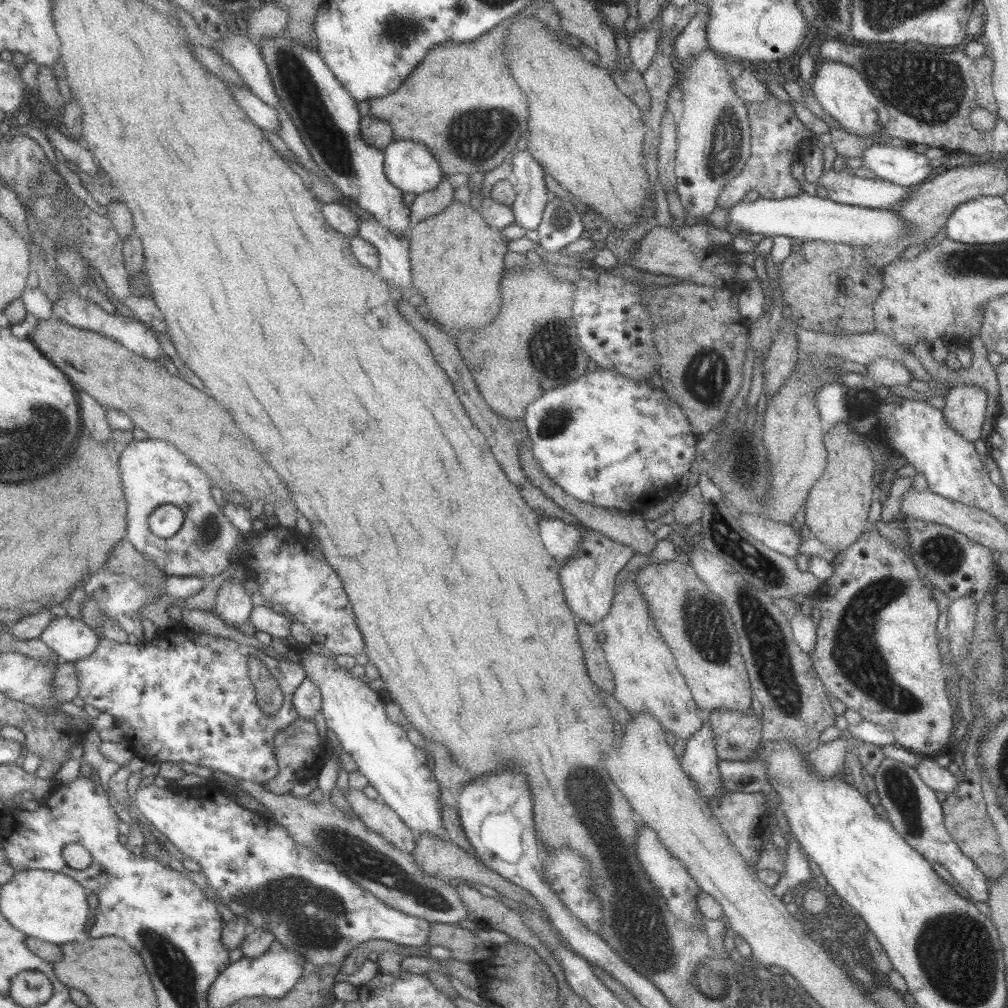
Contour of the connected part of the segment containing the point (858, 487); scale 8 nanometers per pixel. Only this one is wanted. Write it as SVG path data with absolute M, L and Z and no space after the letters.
M851 418L849 420L849 423L839 423L837 425L833 425L830 429L827 429L822 436L823 446L825 447L825 452L827 453L826 456L826 465L823 469L823 472L821 473L821 476L813 483L813 486L811 487L811 490L809 491L809 494L807 495L807 498L804 502L803 509L803 516L804 516L804 532L812 537L815 537L823 546L826 546L829 550L836 550L836 552L841 552L842 550L845 550L850 544L853 544L859 536L861 536L861 533L864 531L865 526L868 525L867 523L867 512L869 512L869 504L871 504L871 500L875 498L877 491L875 490L875 487L873 486L871 479L872 474L875 471L876 467L873 462L872 456L870 455L869 449L865 446L864 440L866 440L868 437L863 436L859 433L856 433L853 430L852 424L851 424Z

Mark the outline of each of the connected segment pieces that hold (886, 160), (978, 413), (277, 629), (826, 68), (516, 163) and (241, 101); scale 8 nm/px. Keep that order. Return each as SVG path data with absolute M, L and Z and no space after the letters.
M871 145L859 159L877 178L905 188L919 186L933 172L924 154L899 146Z
M959 384L948 387L944 407L940 410L943 419L965 440L981 445L986 398L985 391L975 385Z
M261 605L252 608L248 621L256 631L265 632L271 637L286 638L293 620L272 606Z
M822 60L817 70L813 72L811 90L821 108L834 118L835 125L844 132L859 137L867 137L871 134L878 136L889 120L887 109L876 96L873 96L869 84L855 70L840 62Z
M528 150L515 151L511 157L515 199L510 208L514 221L525 230L535 230L552 195L545 188L544 171Z
M231 86L237 104L240 105L259 128L279 136L279 121L274 108L267 106L260 98L257 98L249 89L245 87Z

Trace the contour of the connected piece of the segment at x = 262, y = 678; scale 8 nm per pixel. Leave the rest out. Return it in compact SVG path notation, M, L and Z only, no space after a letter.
M249 657L247 675L255 690L255 705L266 717L273 717L280 709L283 694L277 681L259 659Z

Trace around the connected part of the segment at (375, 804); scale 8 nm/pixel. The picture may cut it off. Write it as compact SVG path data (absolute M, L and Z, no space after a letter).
M347 787L344 798L352 812L367 828L385 837L394 847L409 853L415 846L415 833L403 824L403 821L379 799L369 799L359 789Z

